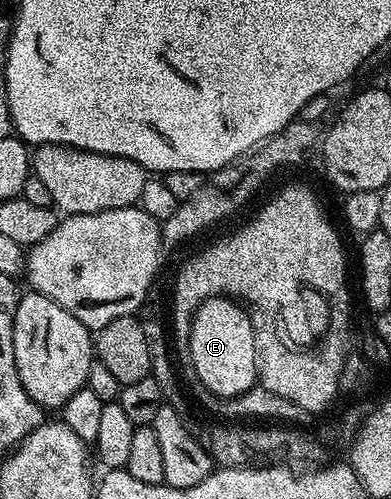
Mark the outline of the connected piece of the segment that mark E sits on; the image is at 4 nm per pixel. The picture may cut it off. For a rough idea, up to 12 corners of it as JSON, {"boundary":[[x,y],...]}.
{"boundary":[[207,298],[189,326],[192,375],[217,396],[259,380],[252,315]]}

